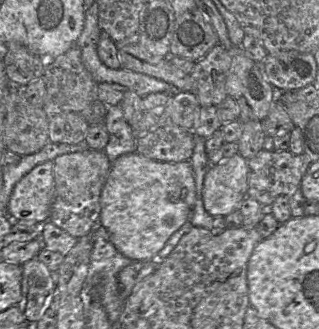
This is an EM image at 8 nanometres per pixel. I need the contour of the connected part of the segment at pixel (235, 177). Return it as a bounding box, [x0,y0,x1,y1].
[202,153,247,217]

